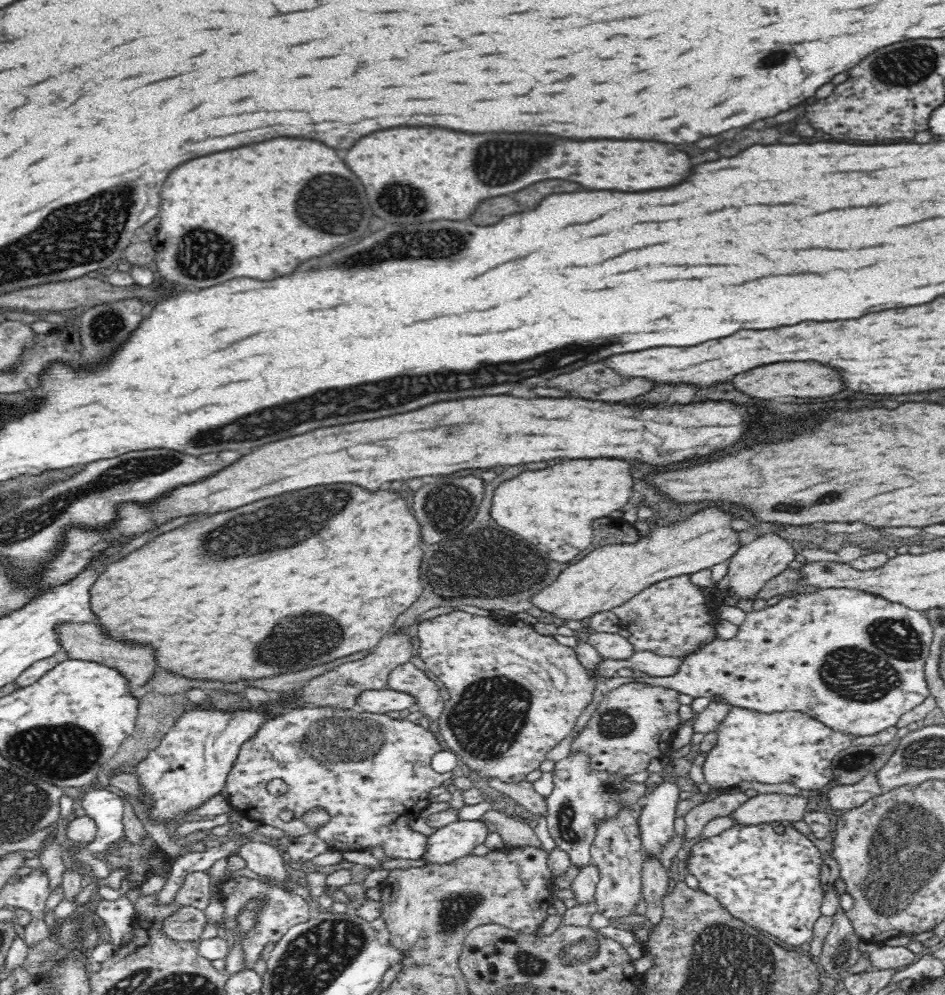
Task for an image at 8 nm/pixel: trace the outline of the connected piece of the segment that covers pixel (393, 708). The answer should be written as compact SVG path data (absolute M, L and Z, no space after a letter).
M389 689L366 690L356 698L356 709L363 713L387 714L402 710L414 710L416 699L408 693Z

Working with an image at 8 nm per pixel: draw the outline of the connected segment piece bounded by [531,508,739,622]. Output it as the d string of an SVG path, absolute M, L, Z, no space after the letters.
M706 508L702 512L691 514L683 521L671 523L668 526L651 528L648 535L641 537L634 544L622 543L597 547L588 553L584 558L575 564L569 565L560 573L560 576L543 588L540 592L534 593L532 604L542 611L566 620L589 619L593 614L610 611L614 607L628 602L633 596L642 592L645 588L656 584L661 580L671 579L680 575L691 575L700 572L704 568L710 568L727 562L729 558L739 549L738 531L734 530L730 524L736 514L728 514L720 508Z

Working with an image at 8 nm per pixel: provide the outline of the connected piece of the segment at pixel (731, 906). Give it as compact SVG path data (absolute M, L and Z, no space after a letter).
M734 825L716 836L697 839L696 844L690 847L691 854L684 866L687 873L698 879L699 888L716 899L733 917L773 934L786 944L800 946L804 942L812 942L814 922L822 916L822 856L805 834L791 826L779 834L773 825Z

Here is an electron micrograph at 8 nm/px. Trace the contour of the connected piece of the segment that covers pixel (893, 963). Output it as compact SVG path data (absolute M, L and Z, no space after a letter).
M860 940L859 949L860 953L866 952L868 954L870 965L877 970L902 969L908 967L917 959L917 956L904 946L879 946L876 943Z

